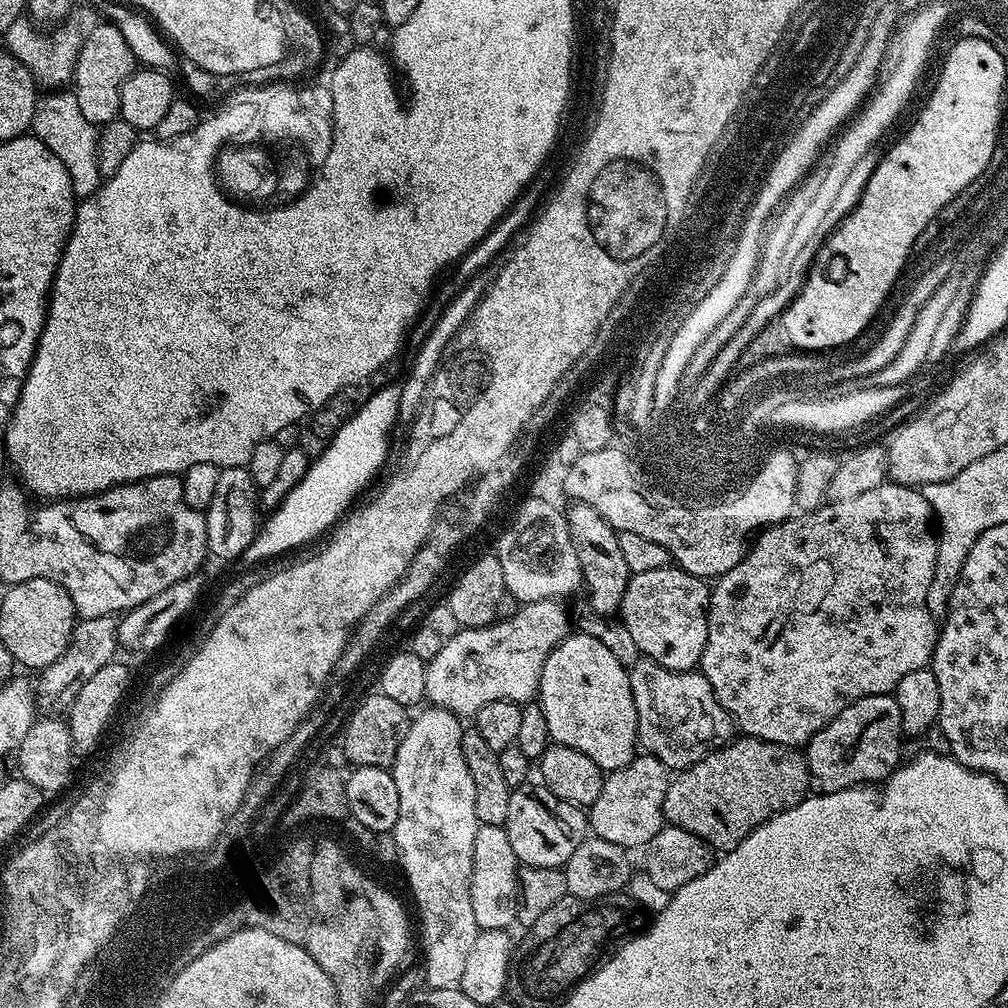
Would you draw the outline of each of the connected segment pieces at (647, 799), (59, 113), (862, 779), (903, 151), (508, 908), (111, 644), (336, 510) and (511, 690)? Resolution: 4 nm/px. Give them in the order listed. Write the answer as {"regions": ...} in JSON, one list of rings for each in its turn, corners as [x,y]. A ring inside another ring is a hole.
{"regions":[[[[637,754],[626,766],[607,773],[598,802],[594,802],[586,812],[591,835],[614,842],[614,846],[622,846],[626,850],[643,849],[654,834],[666,827],[664,799],[669,783],[668,767],[657,756],[647,754]]],[[[54,90],[39,97],[30,130],[65,166],[70,174],[72,192],[77,199],[88,199],[99,191],[104,180],[101,170],[98,169],[99,129],[83,117],[73,91]]],[[[895,695],[863,696],[851,701],[806,745],[808,774],[821,793],[883,782],[901,763],[902,714]]],[[[963,37],[955,41],[956,45],[948,52],[948,57],[944,60],[944,65],[940,68],[940,77],[936,80],[936,89],[932,92],[932,97],[928,100],[928,105],[921,110],[916,116],[916,121],[912,124],[912,129],[893,146],[887,153],[881,155],[880,163],[876,165],[874,174],[870,178],[870,182],[866,182],[866,190],[862,194],[862,198],[858,202],[858,206],[852,211],[844,221],[836,225],[834,231],[827,237],[825,244],[819,245],[816,258],[812,262],[808,275],[804,278],[802,290],[797,294],[795,300],[792,301],[790,308],[795,311],[787,320],[787,329],[783,331],[783,339],[790,340],[793,338],[794,328],[800,328],[796,332],[797,345],[811,346],[816,350],[830,350],[826,348],[840,348],[843,344],[851,342],[855,336],[860,336],[864,332],[864,327],[871,322],[876,316],[876,311],[884,304],[884,299],[888,296],[888,291],[896,284],[896,279],[900,276],[900,271],[904,268],[904,263],[908,260],[908,255],[912,252],[912,247],[916,244],[916,239],[924,232],[924,227],[952,202],[952,191],[960,188],[961,182],[967,182],[971,176],[976,176],[976,172],[980,172],[980,168],[984,168],[984,160],[988,160],[988,152],[992,152],[992,128],[999,128],[996,124],[996,96],[1006,95],[1006,86],[1004,86],[1004,69],[1006,63],[1002,54],[995,50],[989,41],[984,41],[978,37]]],[[[481,824],[478,834],[474,834],[474,858],[470,874],[470,906],[474,906],[474,922],[477,929],[508,930],[517,923],[518,889],[520,868],[510,846],[510,838],[503,826]]],[[[115,616],[90,618],[80,620],[72,627],[72,637],[66,650],[50,666],[39,669],[40,682],[34,688],[35,707],[41,713],[56,718],[67,713],[71,708],[74,698],[78,698],[78,690],[102,666],[113,663],[117,659],[118,641],[116,639],[116,626],[118,620]],[[44,711],[44,712],[43,712]]],[[[393,383],[371,393],[364,405],[353,411],[336,435],[327,441],[321,456],[311,461],[308,473],[288,494],[268,521],[263,521],[254,542],[244,551],[243,563],[256,566],[259,560],[280,556],[315,536],[329,531],[353,507],[355,496],[372,480],[372,475],[385,467],[385,459],[390,449],[390,433],[399,414],[401,385]]],[[[539,600],[533,604],[525,604],[505,620],[497,619],[485,628],[460,628],[457,636],[448,636],[442,650],[427,661],[426,700],[429,705],[444,708],[461,718],[475,717],[490,702],[512,700],[518,705],[529,703],[539,693],[542,666],[546,666],[546,658],[569,635],[568,612],[565,605],[558,600]]]]}

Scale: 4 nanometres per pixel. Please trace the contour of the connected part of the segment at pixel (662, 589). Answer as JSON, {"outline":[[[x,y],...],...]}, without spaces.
{"outline":[[[667,566],[629,575],[626,594],[622,598],[618,616],[626,626],[626,630],[630,630],[641,657],[653,660],[658,666],[671,672],[691,672],[699,665],[708,637],[707,610],[710,588],[704,584],[707,583],[701,577],[683,572],[678,566]]]}

